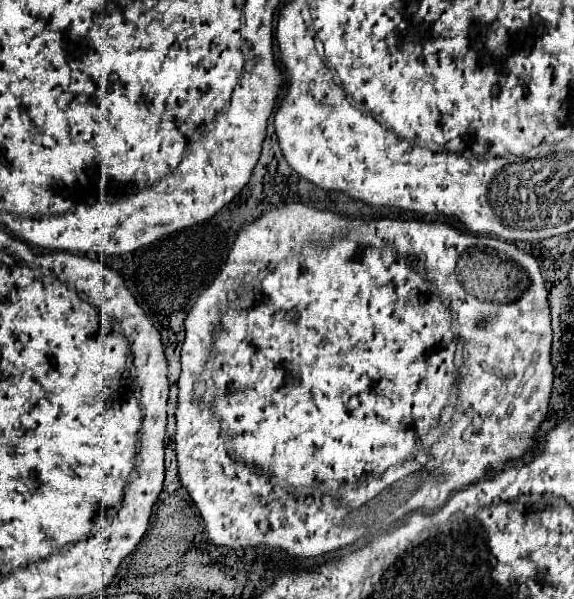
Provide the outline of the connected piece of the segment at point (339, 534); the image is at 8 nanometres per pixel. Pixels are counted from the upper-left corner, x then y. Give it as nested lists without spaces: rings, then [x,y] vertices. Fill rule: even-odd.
[[[291,202],[284,208],[266,212],[252,224],[244,226],[238,232],[238,238],[230,250],[226,266],[222,268],[220,274],[216,275],[214,282],[198,296],[194,308],[188,312],[184,322],[186,340],[182,343],[182,374],[178,379],[180,398],[178,398],[178,410],[176,410],[178,474],[206,522],[206,532],[210,540],[214,544],[230,546],[230,548],[264,544],[270,548],[282,548],[292,556],[304,556],[304,558],[328,554],[346,544],[352,544],[354,540],[366,534],[374,534],[390,526],[392,522],[400,520],[402,516],[414,510],[432,512],[440,508],[452,492],[482,480],[488,470],[520,458],[526,452],[526,448],[532,444],[534,432],[548,412],[548,400],[550,400],[552,380],[554,380],[554,368],[550,364],[552,328],[550,328],[550,308],[548,308],[546,294],[548,292],[544,288],[544,278],[540,274],[538,262],[530,254],[518,250],[510,242],[504,242],[498,238],[486,238],[486,236],[470,236],[444,222],[418,222],[418,220],[389,218],[362,220],[352,217],[347,217],[346,220],[346,216],[332,211],[315,210],[300,202]],[[212,324],[216,324],[214,348],[212,348]],[[457,352],[464,358],[462,368],[455,364]],[[448,406],[454,408],[454,416],[450,422],[442,424],[441,413]],[[416,438],[424,449],[415,453],[412,460],[408,460],[410,454],[416,450]]]

